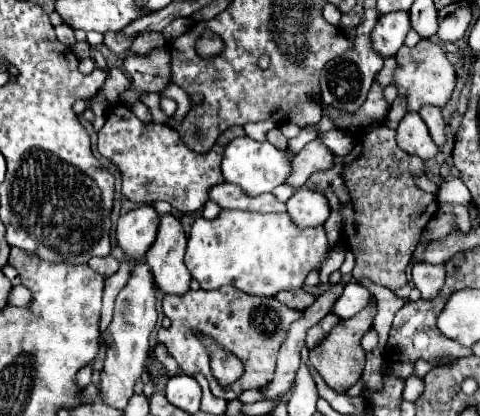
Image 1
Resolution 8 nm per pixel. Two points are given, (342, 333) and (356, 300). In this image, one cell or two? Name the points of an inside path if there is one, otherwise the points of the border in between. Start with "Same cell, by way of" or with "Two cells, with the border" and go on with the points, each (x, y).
Two cells, with the border (340, 320), (348, 320), (361, 312), (367, 306), (369, 298), (372, 296)

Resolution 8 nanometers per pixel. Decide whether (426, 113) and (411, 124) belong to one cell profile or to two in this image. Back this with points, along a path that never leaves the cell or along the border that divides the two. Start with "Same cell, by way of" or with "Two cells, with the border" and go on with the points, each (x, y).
Two cells, with the border (419, 113), (423, 122), (427, 125), (432, 141), (440, 147)

